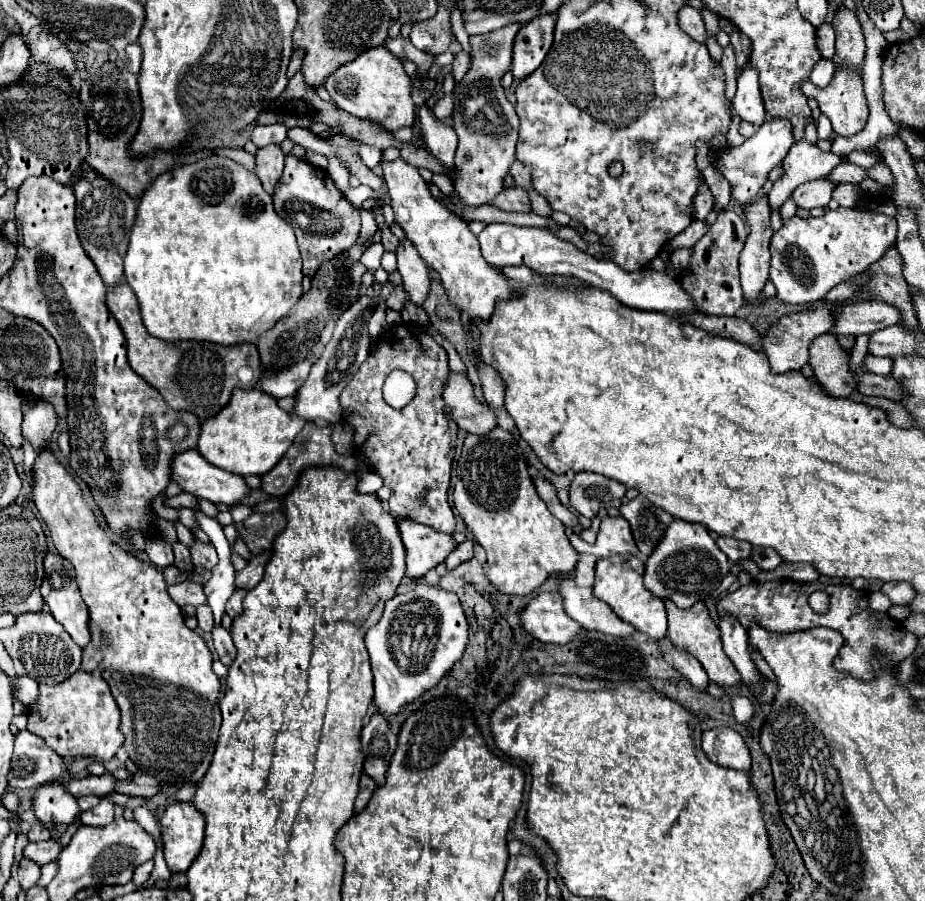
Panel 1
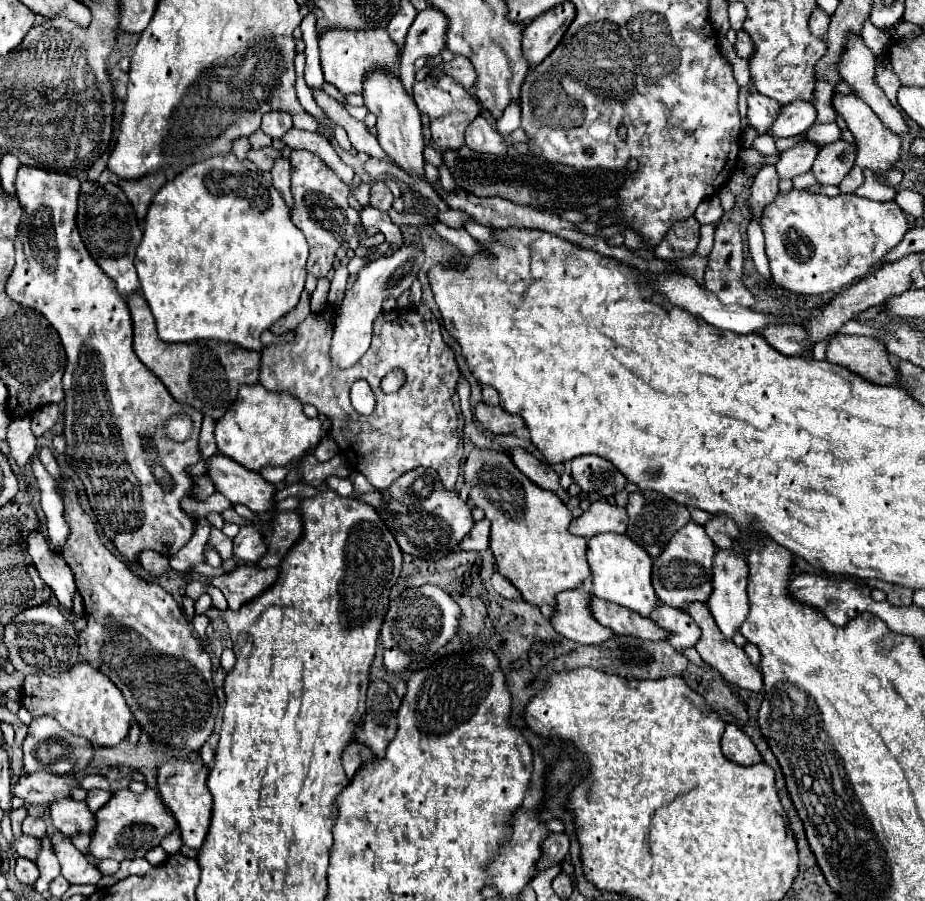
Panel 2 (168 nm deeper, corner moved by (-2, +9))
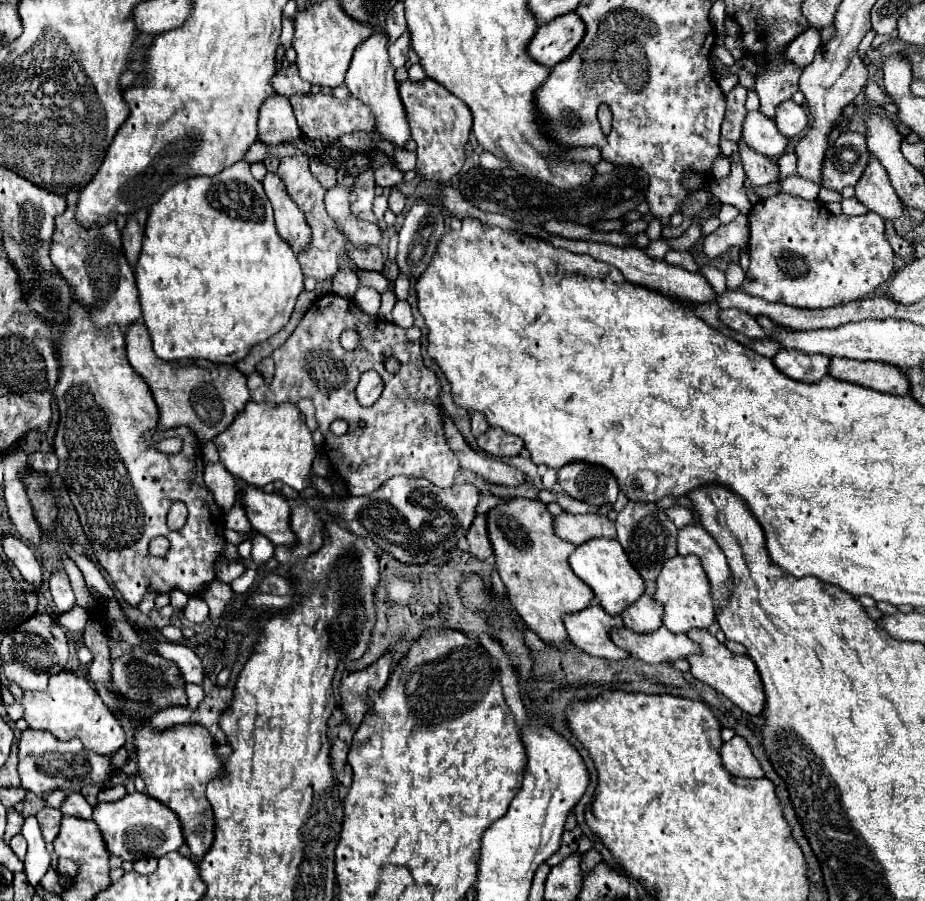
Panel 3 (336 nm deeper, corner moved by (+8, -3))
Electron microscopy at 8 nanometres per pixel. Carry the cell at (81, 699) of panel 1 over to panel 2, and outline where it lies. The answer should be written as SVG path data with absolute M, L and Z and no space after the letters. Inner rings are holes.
M76 662L68 672L56 678L26 676L22 706L32 714L32 718L42 714L54 716L62 728L76 736L84 736L98 746L116 746L124 740L132 720L132 712L122 692L118 692L108 676L102 676L102 672L86 662Z

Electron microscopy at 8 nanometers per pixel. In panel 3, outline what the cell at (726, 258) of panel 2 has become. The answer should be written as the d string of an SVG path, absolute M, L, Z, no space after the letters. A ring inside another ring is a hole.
M736 308L720 310L720 320L722 320L728 328L732 328L732 330L748 336L748 338L764 338L764 330L762 330L760 324L756 322L756 318L750 316L750 314L744 314L744 312L736 310Z

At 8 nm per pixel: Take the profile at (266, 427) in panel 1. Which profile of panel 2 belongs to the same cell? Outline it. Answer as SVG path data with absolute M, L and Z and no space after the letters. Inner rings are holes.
M262 384L242 386L238 392L236 404L230 408L230 412L226 412L226 416L222 420L216 422L218 450L222 454L230 456L232 460L236 460L238 464L242 464L244 468L254 470L254 472L258 472L264 466L288 466L292 462L298 462L312 448L316 448L324 436L326 436L326 432L322 430L322 422L318 418L308 418L302 412L300 400L296 400L288 392L270 392L270 390L262 388Z

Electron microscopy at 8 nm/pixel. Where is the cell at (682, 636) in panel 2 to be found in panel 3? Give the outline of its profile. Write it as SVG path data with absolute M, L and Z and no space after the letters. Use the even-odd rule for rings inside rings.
M644 594L644 596L640 596L640 600L636 604L632 604L628 610L624 610L622 620L624 620L626 628L648 634L662 626L662 614L664 614L664 608L660 608L660 604L652 596Z

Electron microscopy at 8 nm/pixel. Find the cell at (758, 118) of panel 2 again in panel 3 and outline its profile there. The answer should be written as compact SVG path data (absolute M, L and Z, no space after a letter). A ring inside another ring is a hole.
M760 110L748 112L742 126L742 140L756 152L778 158L788 146L788 138L782 136L772 118L764 116Z

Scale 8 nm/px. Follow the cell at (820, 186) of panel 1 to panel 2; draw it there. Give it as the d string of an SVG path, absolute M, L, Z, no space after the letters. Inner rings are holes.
M838 140L834 144L822 146L816 162L812 166L814 176L820 184L840 184L844 176L852 170L856 160L856 144L850 144L846 140Z

